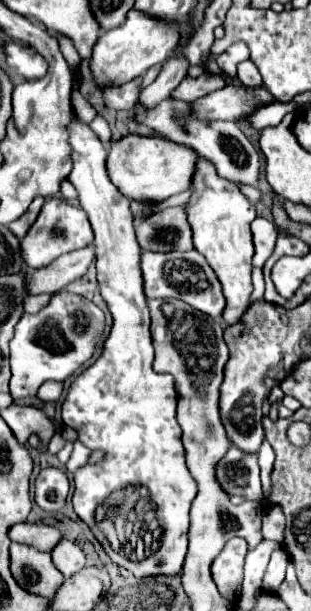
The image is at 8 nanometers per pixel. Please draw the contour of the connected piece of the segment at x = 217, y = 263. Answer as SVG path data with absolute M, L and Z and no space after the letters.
M199 160L199 168L195 170L193 180L193 194L187 202L187 216L193 230L193 244L195 248L207 258L209 266L215 270L227 306L223 310L223 322L233 326L243 320L243 314L251 306L251 258L253 258L253 234L249 224L255 220L253 204L239 192L239 188L217 176L215 168L207 160Z

